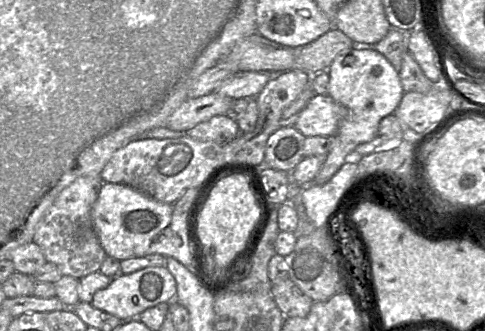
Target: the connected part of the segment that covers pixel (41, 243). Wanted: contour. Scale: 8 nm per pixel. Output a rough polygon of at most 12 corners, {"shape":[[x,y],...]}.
{"shape":[[77,177],[32,242],[63,276],[98,272],[107,257],[91,218],[103,183]]}

